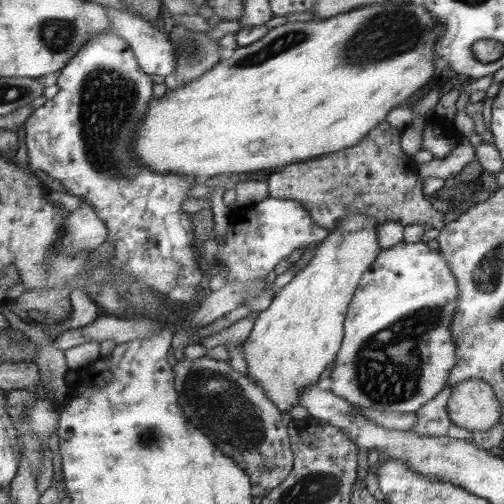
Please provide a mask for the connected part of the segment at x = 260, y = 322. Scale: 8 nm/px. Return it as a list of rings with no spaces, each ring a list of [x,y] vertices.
[[[352,215],[344,219],[340,225],[336,226],[336,230],[330,232],[328,237],[321,241],[314,249],[314,257],[309,264],[294,275],[294,278],[282,288],[277,289],[276,298],[271,302],[271,305],[257,315],[254,322],[254,328],[247,340],[244,342],[243,353],[247,359],[247,373],[254,382],[263,388],[265,395],[280,409],[280,412],[287,415],[293,406],[299,404],[299,396],[305,386],[314,386],[320,381],[320,374],[326,370],[326,366],[334,361],[339,353],[340,347],[343,345],[343,336],[346,333],[347,312],[350,308],[354,292],[358,288],[360,278],[367,273],[371,266],[375,263],[376,258],[382,252],[382,247],[379,245],[379,228],[380,224],[376,223],[376,219],[370,219],[366,215]]]

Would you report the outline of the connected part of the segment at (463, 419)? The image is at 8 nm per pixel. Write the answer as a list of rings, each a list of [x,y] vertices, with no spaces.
[[[472,378],[455,384],[447,401],[453,424],[470,432],[490,430],[501,422],[503,410],[495,392],[484,379]]]

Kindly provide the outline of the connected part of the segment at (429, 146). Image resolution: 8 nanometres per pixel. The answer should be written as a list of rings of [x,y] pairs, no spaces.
[[[436,118],[426,123],[421,148],[429,150],[435,161],[443,162],[447,156],[462,142],[462,137],[448,120]]]

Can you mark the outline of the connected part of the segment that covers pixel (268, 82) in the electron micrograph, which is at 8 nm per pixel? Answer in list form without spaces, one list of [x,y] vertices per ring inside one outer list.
[[[379,2],[372,5],[364,5],[360,10],[340,14],[336,18],[326,20],[295,21],[284,23],[275,27],[268,33],[255,41],[253,44],[237,47],[234,55],[229,59],[222,60],[212,70],[209,70],[198,80],[190,84],[179,84],[180,88],[168,89],[167,93],[156,99],[152,106],[148,106],[148,116],[140,124],[138,138],[136,138],[136,156],[142,166],[147,169],[156,169],[161,173],[180,173],[199,180],[218,180],[220,175],[226,172],[254,172],[264,168],[283,168],[286,164],[307,161],[326,153],[335,153],[339,150],[354,146],[363,140],[372,129],[375,129],[382,121],[386,120],[388,113],[404,100],[408,100],[412,94],[422,90],[434,76],[434,60],[436,42],[438,42],[438,27],[436,22],[430,18],[427,8],[404,4],[404,2]]]

